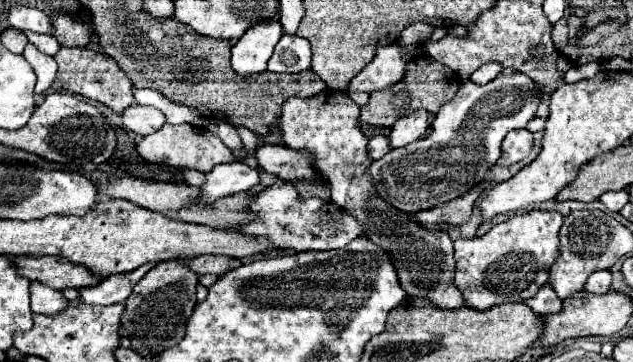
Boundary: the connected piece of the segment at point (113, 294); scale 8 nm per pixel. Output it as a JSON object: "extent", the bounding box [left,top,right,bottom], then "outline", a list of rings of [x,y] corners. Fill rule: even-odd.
{"extent":[79,264,155,304],"outline":[[[143,264],[141,268],[127,272],[127,274],[115,274],[105,280],[101,280],[97,286],[87,286],[79,290],[79,298],[87,304],[117,304],[125,302],[133,290],[133,286],[153,268],[155,264]]]}

